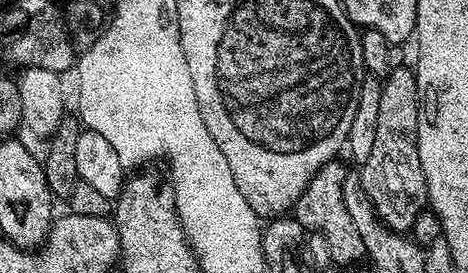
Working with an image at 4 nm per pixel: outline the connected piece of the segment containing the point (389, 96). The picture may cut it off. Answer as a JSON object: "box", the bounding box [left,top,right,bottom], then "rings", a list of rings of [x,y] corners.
{"box":[358,67,429,233],"rings":[[[393,67],[382,80],[382,98],[378,98],[378,134],[370,158],[358,168],[360,181],[378,210],[380,221],[396,232],[411,233],[414,218],[429,207],[426,178],[418,158],[418,86],[411,67]]]}

